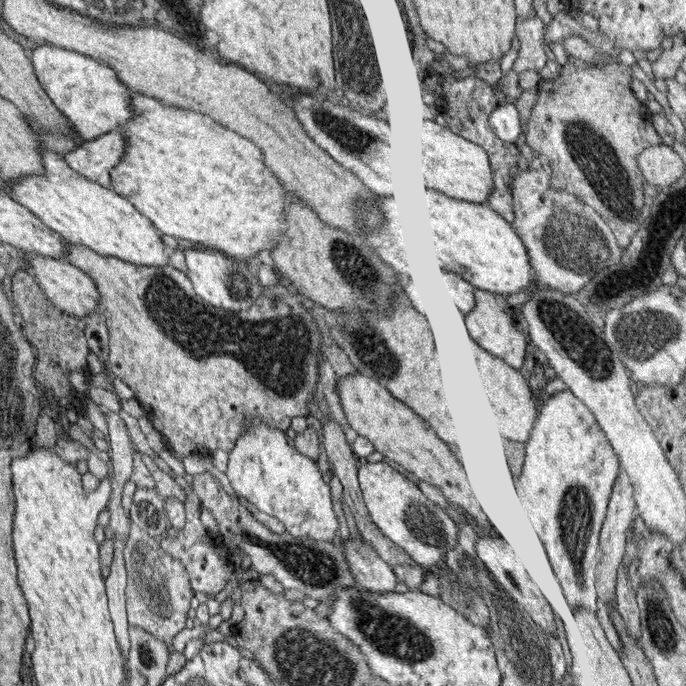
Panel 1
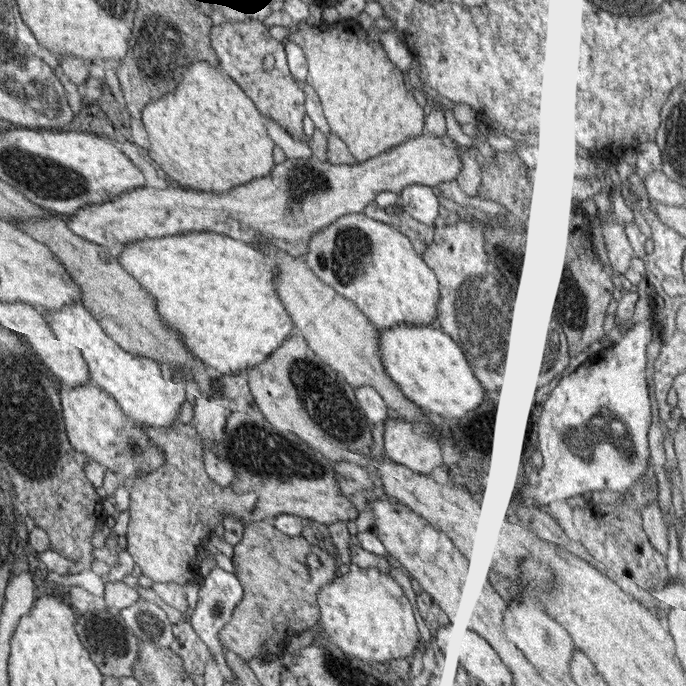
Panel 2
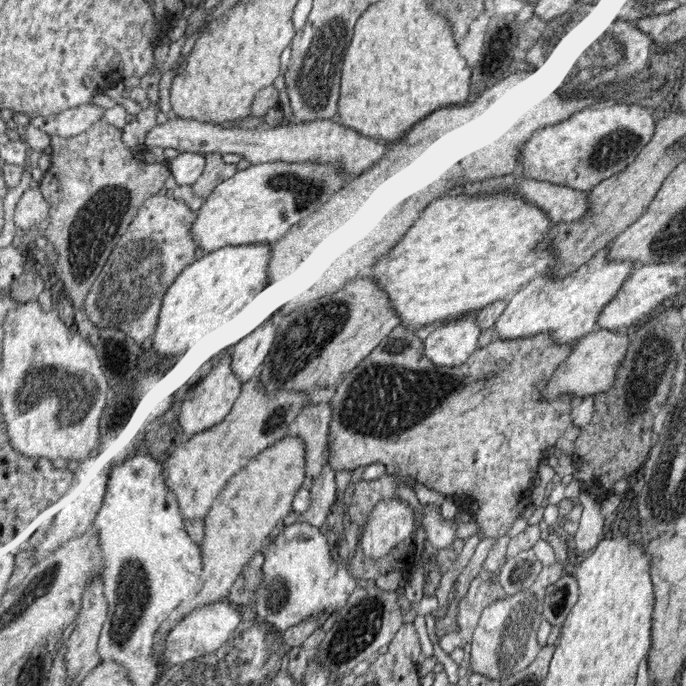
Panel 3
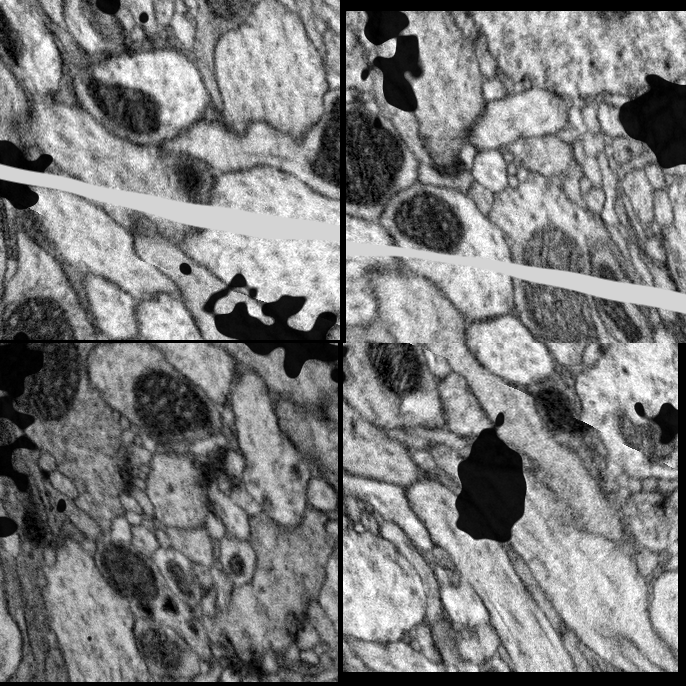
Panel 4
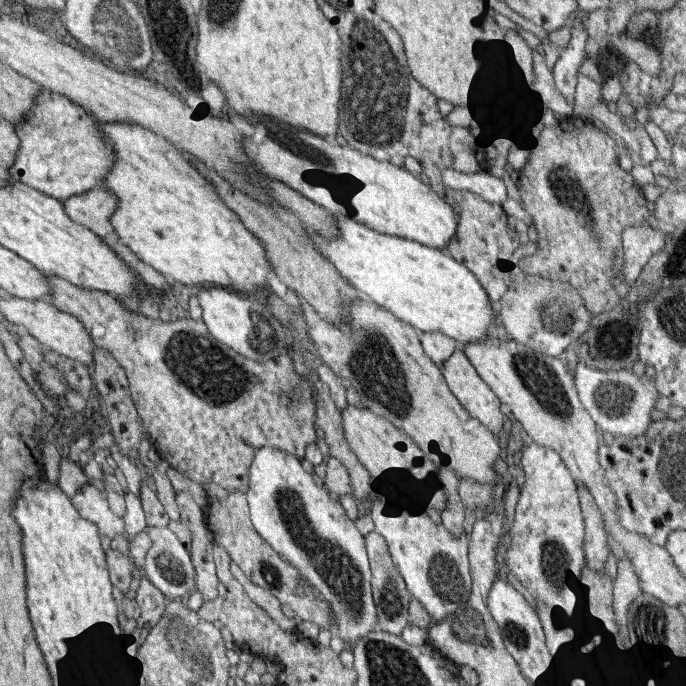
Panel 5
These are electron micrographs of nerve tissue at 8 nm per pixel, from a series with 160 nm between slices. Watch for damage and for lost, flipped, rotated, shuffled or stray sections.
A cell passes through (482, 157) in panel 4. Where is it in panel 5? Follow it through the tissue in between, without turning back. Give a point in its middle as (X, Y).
(486, 185)

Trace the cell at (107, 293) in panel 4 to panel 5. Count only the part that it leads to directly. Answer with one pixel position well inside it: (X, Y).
(12, 273)

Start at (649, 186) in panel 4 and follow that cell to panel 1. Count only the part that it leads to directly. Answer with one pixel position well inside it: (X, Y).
(661, 166)

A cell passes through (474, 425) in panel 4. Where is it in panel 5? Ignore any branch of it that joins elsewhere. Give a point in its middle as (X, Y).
(466, 386)

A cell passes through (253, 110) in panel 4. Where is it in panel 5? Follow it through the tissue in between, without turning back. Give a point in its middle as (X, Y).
(270, 49)

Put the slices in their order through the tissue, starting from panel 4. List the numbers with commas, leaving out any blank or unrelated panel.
4, 2, 3, 1, 5

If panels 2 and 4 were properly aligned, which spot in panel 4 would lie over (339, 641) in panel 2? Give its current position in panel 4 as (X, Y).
(356, 603)

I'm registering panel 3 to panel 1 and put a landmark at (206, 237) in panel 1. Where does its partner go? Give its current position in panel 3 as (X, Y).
(473, 296)

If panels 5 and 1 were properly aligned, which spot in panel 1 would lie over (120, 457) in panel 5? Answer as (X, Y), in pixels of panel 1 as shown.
(105, 403)

